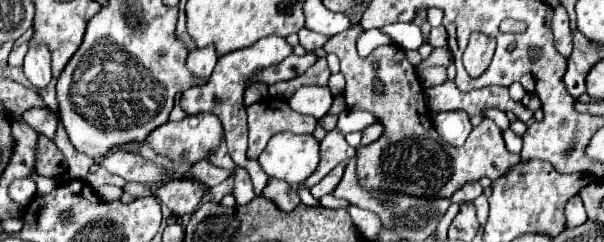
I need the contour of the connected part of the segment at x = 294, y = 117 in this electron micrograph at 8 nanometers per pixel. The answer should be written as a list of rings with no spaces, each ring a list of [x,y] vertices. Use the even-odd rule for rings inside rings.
[[[265,98],[257,104],[251,104],[247,108],[249,114],[249,158],[257,158],[269,138],[279,132],[293,132],[293,134],[313,134],[317,120],[311,116],[303,116],[297,112],[291,112],[289,104],[285,100]]]

